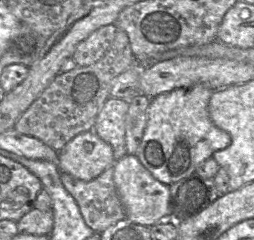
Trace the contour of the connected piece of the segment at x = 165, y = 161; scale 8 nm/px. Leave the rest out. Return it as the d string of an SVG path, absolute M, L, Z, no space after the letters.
M196 84L151 98L147 125L136 156L153 177L165 185L169 186L191 176L198 165L214 152L230 145L229 133L218 128L209 116L208 103L212 94L211 88Z

